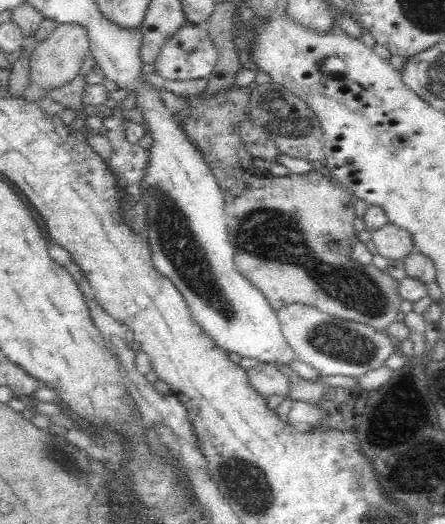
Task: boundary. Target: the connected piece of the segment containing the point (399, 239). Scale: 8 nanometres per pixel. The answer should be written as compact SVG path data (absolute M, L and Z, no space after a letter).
M387 223L383 228L372 231L371 238L377 252L389 258L404 258L415 249L413 234L393 223Z

